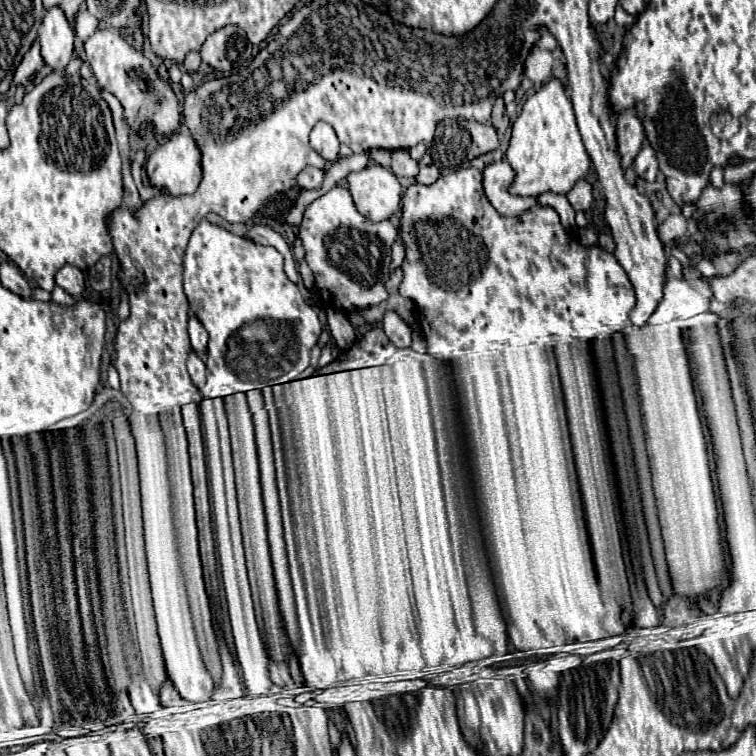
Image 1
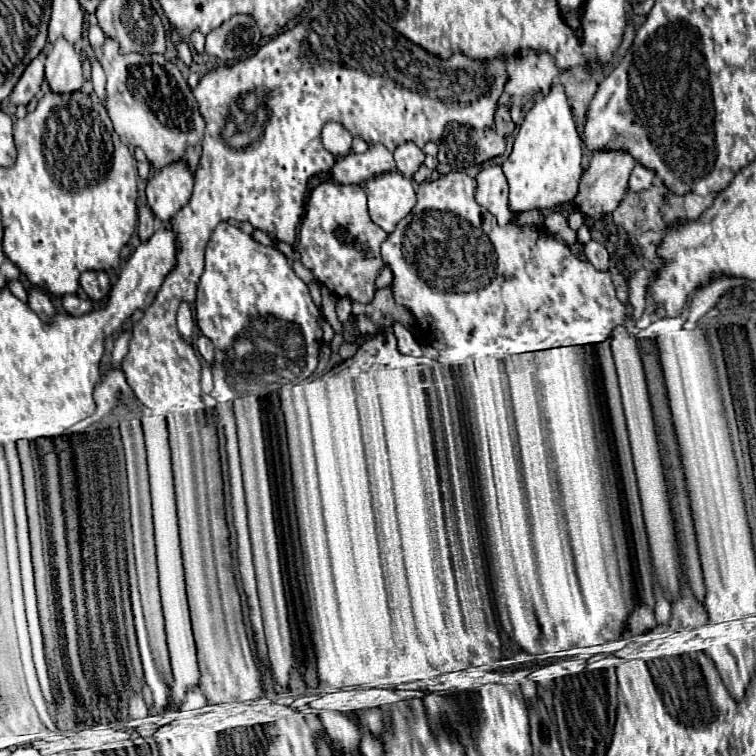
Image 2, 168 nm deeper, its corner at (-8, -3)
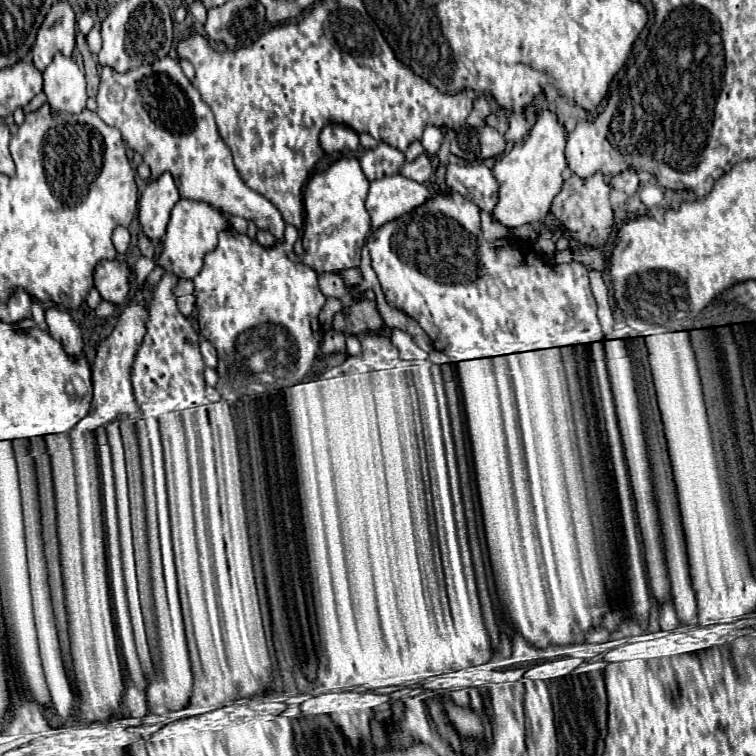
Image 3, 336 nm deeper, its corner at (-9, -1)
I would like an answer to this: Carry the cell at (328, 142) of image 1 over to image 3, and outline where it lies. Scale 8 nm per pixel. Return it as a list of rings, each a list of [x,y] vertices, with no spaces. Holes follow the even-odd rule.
[[[328,124],[328,126],[324,126],[324,130],[320,134],[320,144],[324,146],[324,150],[328,154],[332,154],[332,152],[354,154],[360,148],[358,134],[352,128],[342,126],[342,124]]]

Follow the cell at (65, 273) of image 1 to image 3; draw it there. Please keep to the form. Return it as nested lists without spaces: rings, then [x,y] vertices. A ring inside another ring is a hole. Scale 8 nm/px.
[[[108,260],[108,262],[100,262],[94,272],[92,272],[92,280],[96,290],[100,292],[102,300],[114,302],[114,304],[122,304],[128,290],[130,290],[130,268],[128,274],[124,272],[124,266],[118,260]]]

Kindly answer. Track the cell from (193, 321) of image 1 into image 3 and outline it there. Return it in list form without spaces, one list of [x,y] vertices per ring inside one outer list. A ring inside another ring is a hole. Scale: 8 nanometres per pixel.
[[[200,338],[200,352],[202,352],[202,358],[204,358],[206,366],[216,368],[216,348],[206,338]]]

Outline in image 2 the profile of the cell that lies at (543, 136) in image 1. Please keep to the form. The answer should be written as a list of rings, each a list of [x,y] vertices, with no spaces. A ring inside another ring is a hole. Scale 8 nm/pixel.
[[[561,84],[553,86],[525,116],[515,136],[513,152],[503,162],[503,174],[509,182],[509,208],[513,212],[545,212],[575,198],[583,174],[583,140],[573,122],[573,112]]]

